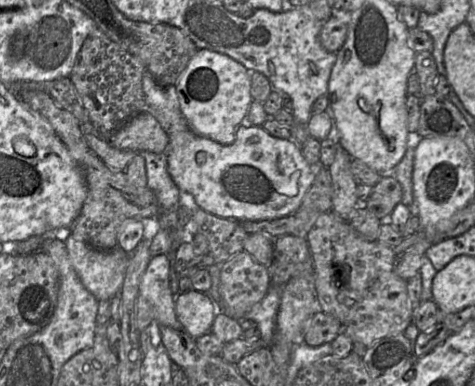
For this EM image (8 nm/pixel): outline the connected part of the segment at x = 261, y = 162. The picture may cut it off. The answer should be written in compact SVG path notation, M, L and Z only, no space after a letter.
M147 70L142 87L148 111L169 137L165 149L168 172L180 191L191 194L199 208L235 221L279 219L300 208L316 168L306 161L292 139L279 139L260 126L241 124L234 142L222 145L191 129L180 112L174 87L161 86Z

